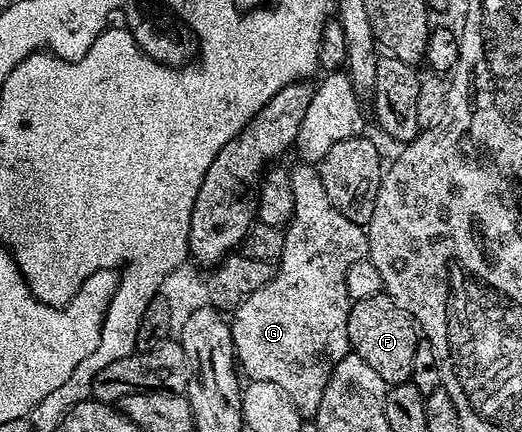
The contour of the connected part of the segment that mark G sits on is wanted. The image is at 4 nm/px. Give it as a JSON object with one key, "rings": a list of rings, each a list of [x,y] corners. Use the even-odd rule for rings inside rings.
{"rings":[[[297,164],[289,167],[288,173],[294,197],[294,214],[285,227],[286,243],[282,257],[276,263],[274,279],[264,288],[256,288],[232,312],[229,319],[234,353],[241,373],[247,379],[259,382],[268,380],[284,390],[288,400],[296,406],[303,416],[318,413],[324,388],[340,360],[351,353],[348,340],[348,316],[351,301],[346,287],[348,268],[370,253],[370,245],[363,227],[356,225],[344,212],[336,212],[332,200],[324,192],[317,169],[310,164]]]}

